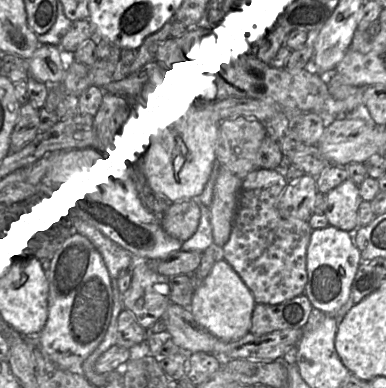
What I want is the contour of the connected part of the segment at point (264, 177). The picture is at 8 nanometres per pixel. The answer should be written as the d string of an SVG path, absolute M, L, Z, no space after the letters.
M283 168L251 171L242 180L231 233L222 246L223 259L239 274L256 303L275 305L304 294L308 281L306 256L313 229L308 221L280 216L278 202L286 185Z

